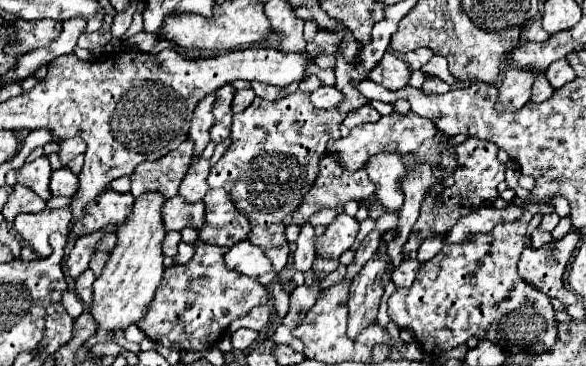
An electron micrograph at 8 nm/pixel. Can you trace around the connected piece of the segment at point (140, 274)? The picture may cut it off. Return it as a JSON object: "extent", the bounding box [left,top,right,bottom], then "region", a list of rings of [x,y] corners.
{"extent":[84,194,166,348],"region":[[[150,194],[142,196],[142,200],[134,202],[134,210],[124,224],[118,226],[118,244],[110,254],[110,260],[104,272],[94,282],[94,298],[90,306],[90,314],[96,320],[96,332],[84,342],[84,348],[92,348],[94,344],[108,342],[116,330],[122,330],[130,324],[136,324],[146,316],[154,292],[162,280],[164,264],[162,264],[162,236],[166,230],[162,228],[162,196]]]}

